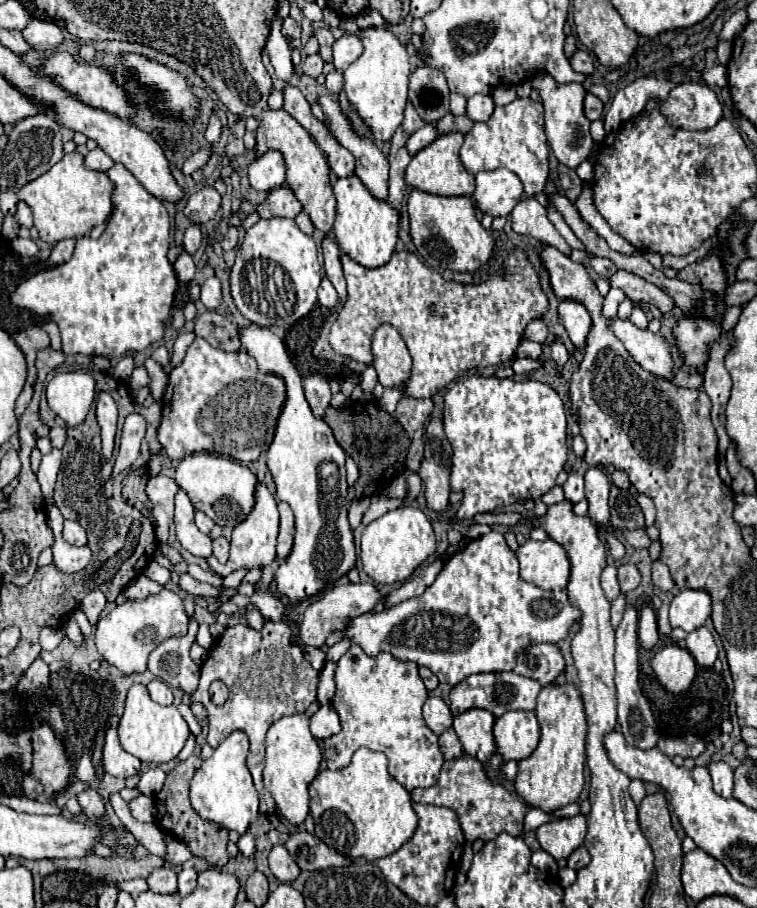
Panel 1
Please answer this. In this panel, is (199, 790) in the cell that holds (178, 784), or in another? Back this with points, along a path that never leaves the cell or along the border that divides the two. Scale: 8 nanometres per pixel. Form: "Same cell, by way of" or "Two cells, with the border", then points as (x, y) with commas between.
Two cells, with the border (203, 760), (202, 765), (196, 770), (190, 782), (189, 799), (192, 808), (200, 818), (215, 822), (218, 826), (229, 831)

